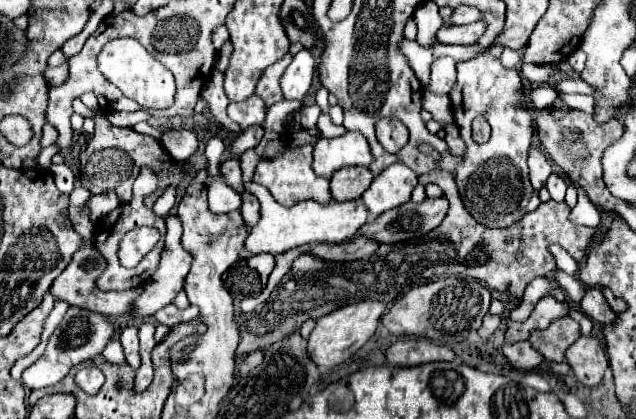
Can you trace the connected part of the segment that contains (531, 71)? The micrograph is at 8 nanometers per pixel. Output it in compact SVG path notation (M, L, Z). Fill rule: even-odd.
M523 63L523 77L529 79L531 83L535 83L535 85L549 85L553 75L555 75L553 65L529 65L529 63Z

